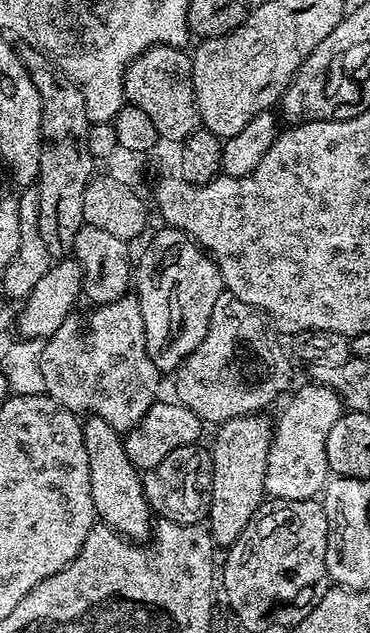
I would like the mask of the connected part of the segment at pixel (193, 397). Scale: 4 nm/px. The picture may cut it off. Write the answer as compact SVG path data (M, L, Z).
M221 294L211 313L207 337L175 372L176 402L191 409L202 424L220 425L240 415L264 412L265 406L275 402L289 387L291 359L276 338L260 311L239 301L239 297Z

